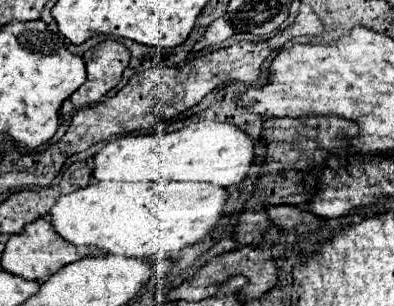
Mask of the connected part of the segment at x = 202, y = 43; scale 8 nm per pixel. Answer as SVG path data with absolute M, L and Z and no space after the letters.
M217 18L209 28L207 32L203 34L203 38L195 44L195 50L201 50L201 48L207 48L207 46L219 46L223 40L231 38L235 34L235 28L229 20L225 18Z

